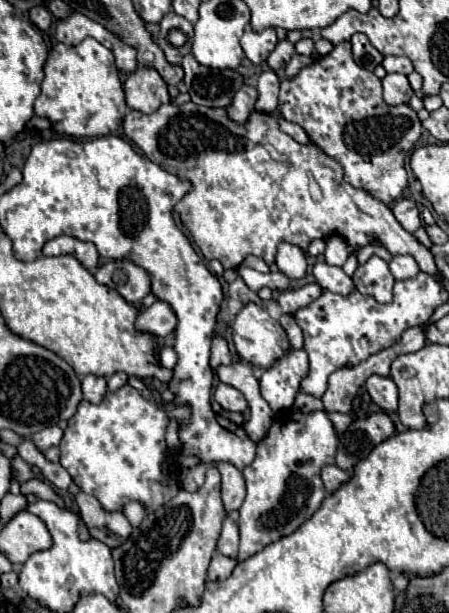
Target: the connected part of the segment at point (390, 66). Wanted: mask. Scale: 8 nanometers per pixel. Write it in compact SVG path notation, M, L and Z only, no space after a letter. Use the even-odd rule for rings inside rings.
M385 57L383 59L383 67L387 73L403 73L403 75L409 75L413 71L413 65L407 57Z

